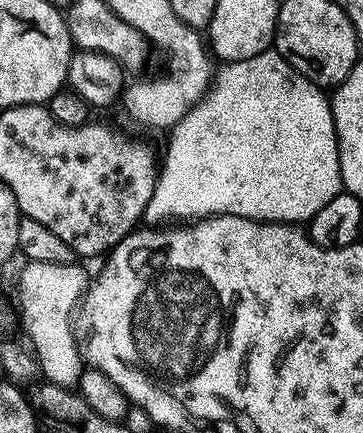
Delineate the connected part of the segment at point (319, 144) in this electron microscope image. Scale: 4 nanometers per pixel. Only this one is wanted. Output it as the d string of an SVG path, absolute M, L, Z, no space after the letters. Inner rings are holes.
M275 48L254 55L254 59L227 62L223 68L221 73L219 70L208 92L200 98L198 104L177 125L172 126L170 130L172 138L168 141L168 150L164 153L164 161L162 157L156 186L150 195L150 203L146 203L144 208L143 224L148 227L156 227L161 224L159 221L166 221L162 223L171 222L168 221L171 217L203 219L222 213L235 217L245 217L251 221L269 223L307 223L311 221L314 215L318 215L318 211L322 211L322 207L326 207L326 203L330 203L330 199L334 199L342 191L336 128L332 118L332 102L329 94L321 86L316 85L310 79L306 79L306 75L294 71L294 67L290 67L290 63L286 63L286 59L282 59L282 55L276 52Z

